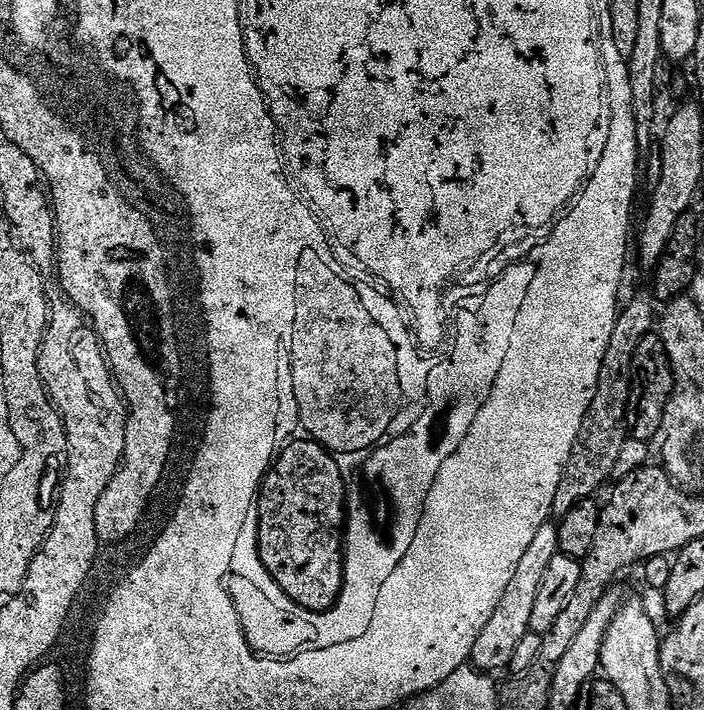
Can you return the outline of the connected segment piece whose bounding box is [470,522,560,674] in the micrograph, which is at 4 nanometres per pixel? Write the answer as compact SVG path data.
M549 522L542 525L538 534L534 534L534 538L531 539L526 554L522 554L522 562L518 562L514 578L510 578L510 586L506 586L506 594L502 594L494 614L490 614L490 622L482 626L482 634L478 634L474 642L470 657L471 667L479 668L481 672L496 674L499 668L507 669L511 665L518 642L522 642L522 638L529 635L530 629L524 624L524 620L530 620L530 613L534 610L534 598L538 596L542 574L546 572L550 558L554 558L559 551L556 524Z

